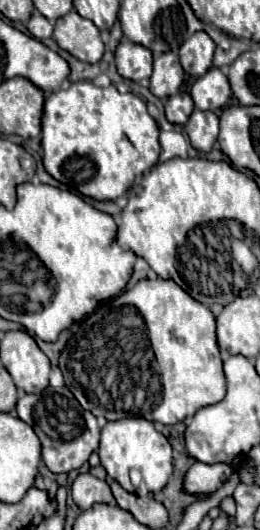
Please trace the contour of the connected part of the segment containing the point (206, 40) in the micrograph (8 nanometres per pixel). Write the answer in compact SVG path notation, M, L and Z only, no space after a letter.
M205 31L193 33L179 49L179 57L185 73L191 77L203 75L213 63L213 53L215 53L213 39Z

